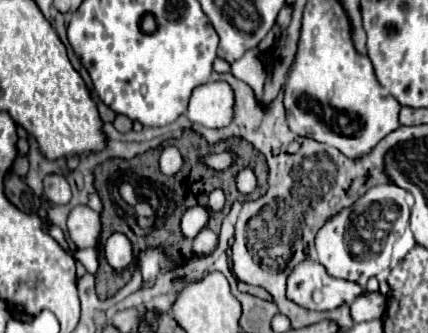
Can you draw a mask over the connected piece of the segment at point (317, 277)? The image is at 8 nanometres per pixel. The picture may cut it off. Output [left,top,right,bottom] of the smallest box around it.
[286,260,366,310]

